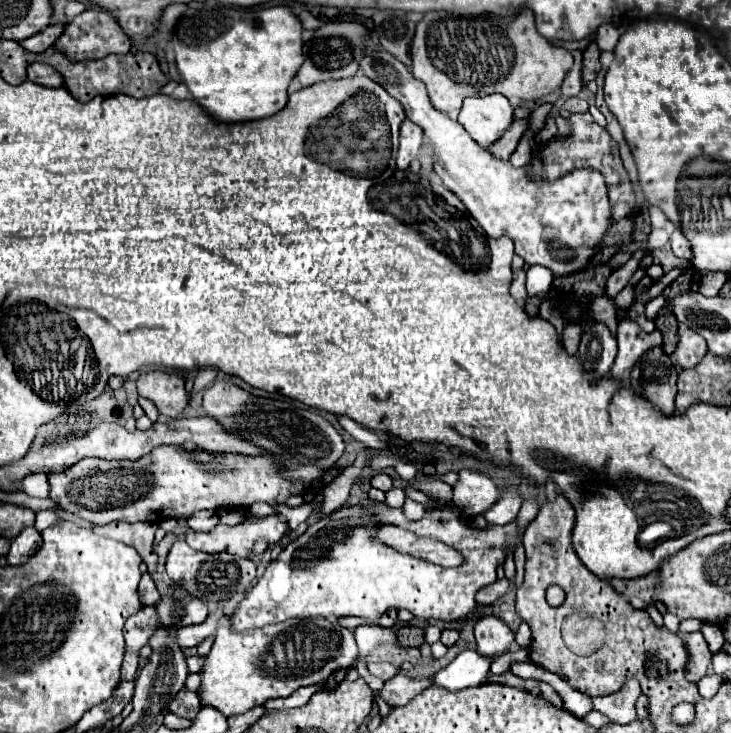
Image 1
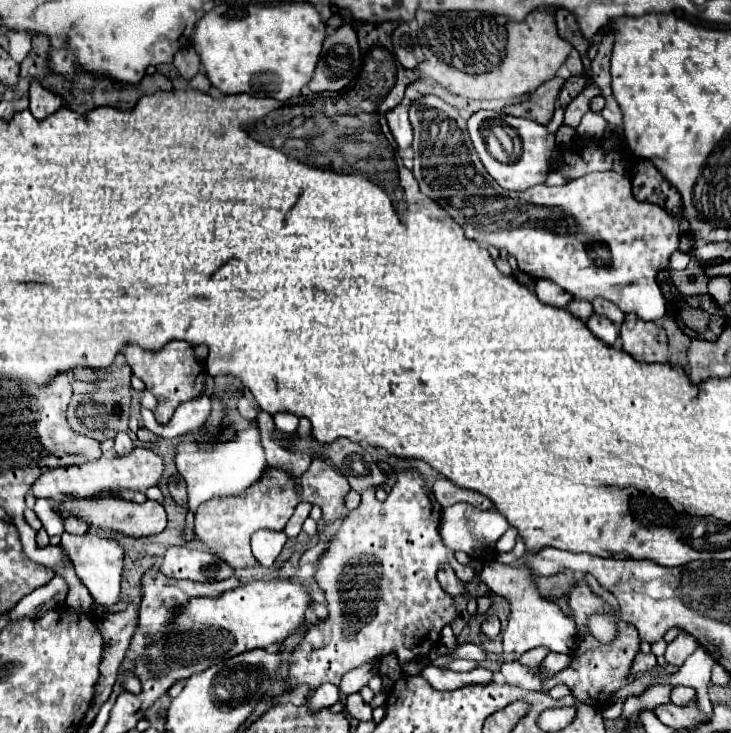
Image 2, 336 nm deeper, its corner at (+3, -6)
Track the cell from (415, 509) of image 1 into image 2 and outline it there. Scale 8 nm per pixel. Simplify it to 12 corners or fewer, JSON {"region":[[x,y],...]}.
{"region":[[379,660],[349,670],[339,690],[349,696],[359,692],[377,672]]}

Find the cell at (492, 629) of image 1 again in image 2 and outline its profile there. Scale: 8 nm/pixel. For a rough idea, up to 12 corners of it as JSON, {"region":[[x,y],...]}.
{"region":[[489,618],[481,624],[487,638],[497,638],[501,632],[499,618]]}

